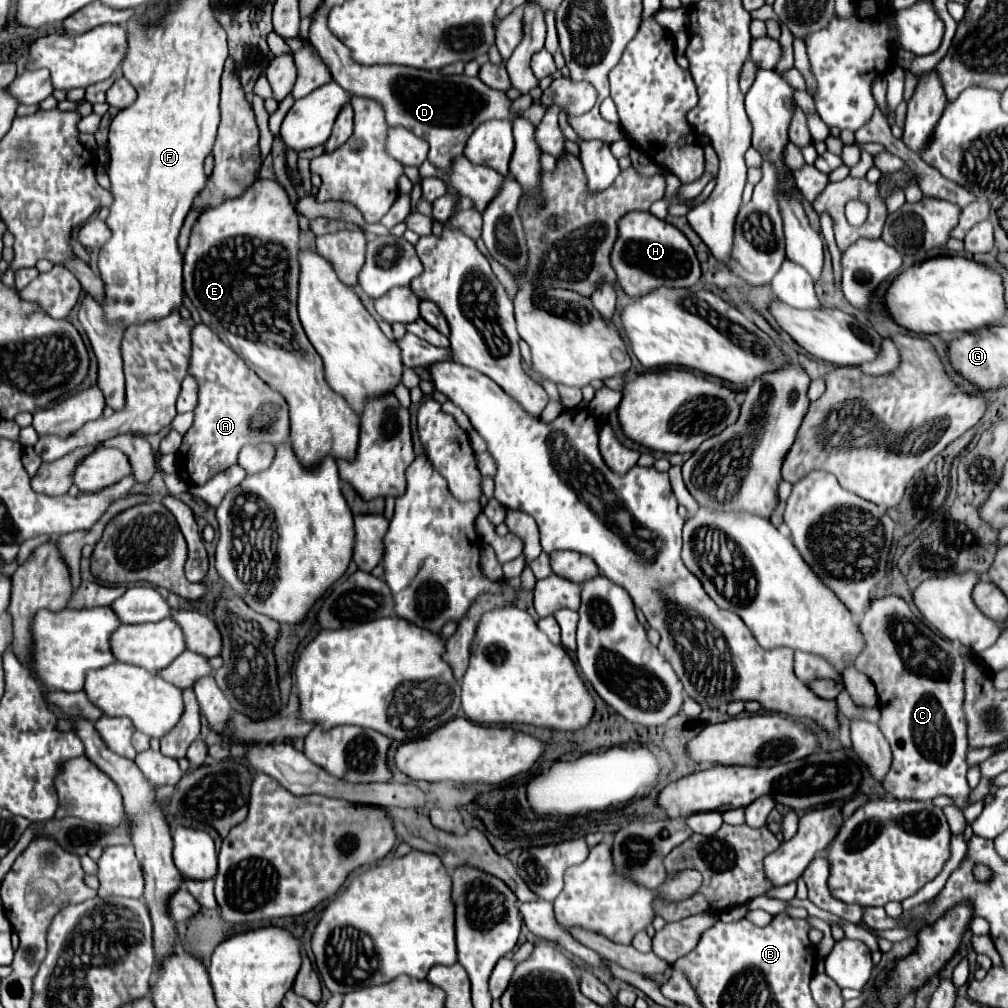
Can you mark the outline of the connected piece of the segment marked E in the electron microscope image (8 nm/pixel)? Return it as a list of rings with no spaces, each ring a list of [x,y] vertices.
[[[257,179],[243,195],[227,199],[207,209],[195,223],[185,251],[185,293],[197,307],[203,323],[231,347],[249,369],[253,369],[273,391],[281,393],[289,405],[291,445],[303,463],[317,463],[323,455],[351,459],[359,441],[359,415],[325,381],[323,361],[307,339],[297,317],[299,281],[299,225],[293,203],[285,189],[271,179]]]

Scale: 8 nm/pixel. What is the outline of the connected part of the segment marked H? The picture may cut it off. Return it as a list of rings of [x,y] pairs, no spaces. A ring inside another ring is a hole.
[[[631,213],[619,223],[619,239],[615,241],[611,263],[617,273],[617,283],[629,297],[641,297],[657,287],[693,287],[701,279],[701,267],[689,239],[671,223],[657,219],[651,213]]]

